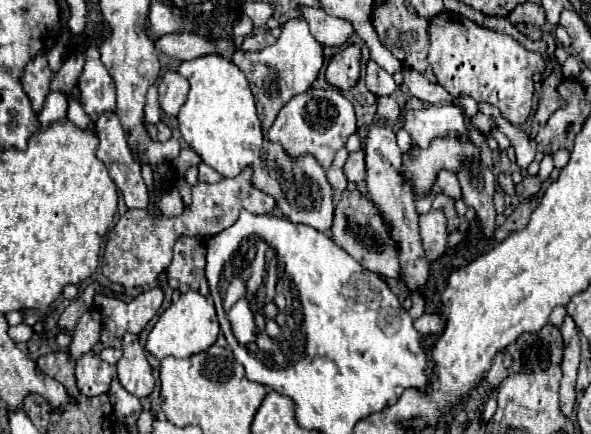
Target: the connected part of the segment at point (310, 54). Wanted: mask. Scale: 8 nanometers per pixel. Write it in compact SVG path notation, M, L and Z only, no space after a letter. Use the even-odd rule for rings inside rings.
M290 18L282 26L282 34L276 40L276 44L272 44L260 52L236 50L232 54L232 62L244 72L246 80L250 82L250 88L252 88L252 94L254 94L256 106L258 106L258 116L262 120L264 130L268 130L272 126L272 122L276 120L276 114L292 96L306 92L312 86L312 82L316 80L316 76L324 64L322 50L324 50L322 44L310 34L308 22L304 18Z

